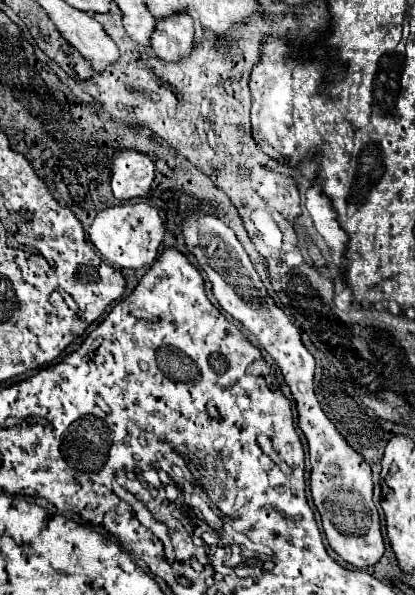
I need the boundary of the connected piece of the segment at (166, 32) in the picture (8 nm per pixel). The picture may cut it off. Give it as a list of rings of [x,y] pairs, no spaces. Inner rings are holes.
[[[190,16],[164,18],[156,22],[152,48],[162,62],[180,62],[190,56],[196,44],[196,28]]]

